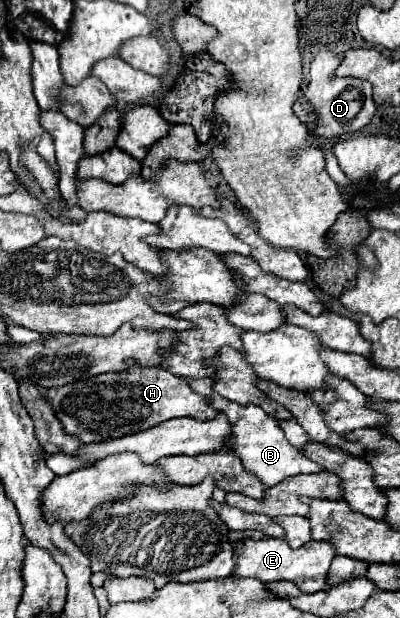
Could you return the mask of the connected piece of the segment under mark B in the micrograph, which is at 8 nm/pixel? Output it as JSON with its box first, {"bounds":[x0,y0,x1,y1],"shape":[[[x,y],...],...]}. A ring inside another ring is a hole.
{"bounds":[206,395,322,487],"shape":[[[214,395],[206,399],[218,413],[224,413],[230,419],[232,425],[232,439],[230,439],[230,449],[240,457],[242,465],[246,467],[246,471],[250,471],[252,475],[256,475],[266,487],[274,487],[276,483],[284,481],[286,477],[292,475],[300,475],[300,473],[318,473],[322,471],[322,467],[318,467],[318,463],[306,459],[304,455],[298,453],[296,447],[292,447],[282,429],[278,427],[278,421],[272,419],[270,415],[266,415],[262,411],[262,407],[242,407],[238,403],[230,403],[228,399],[224,399],[222,395]]]}

